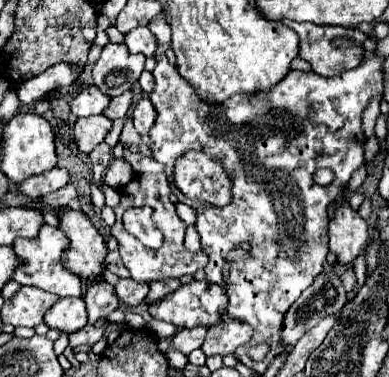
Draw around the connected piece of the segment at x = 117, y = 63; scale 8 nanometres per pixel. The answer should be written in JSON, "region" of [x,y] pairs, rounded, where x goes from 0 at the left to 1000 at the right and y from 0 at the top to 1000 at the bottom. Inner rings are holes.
{"region":[[[280,114],[265,125],[239,178],[239,220],[280,257],[337,236],[373,172],[373,146],[332,141],[321,114]]]}

